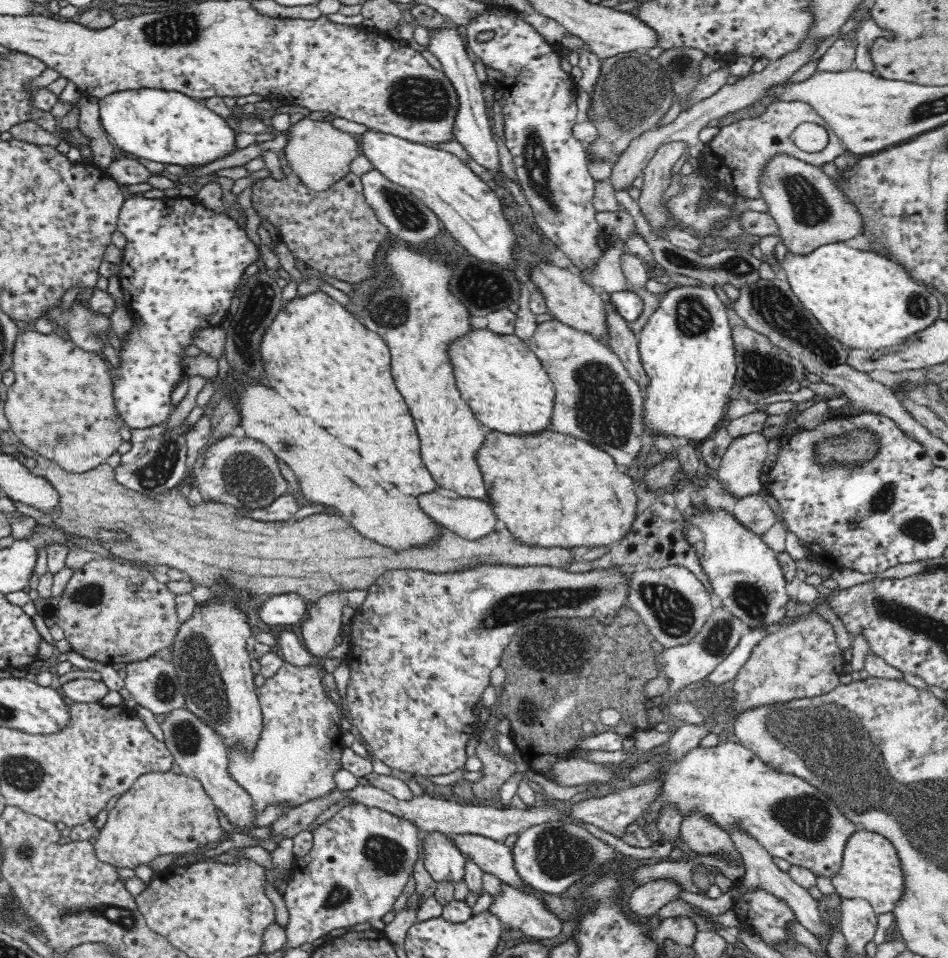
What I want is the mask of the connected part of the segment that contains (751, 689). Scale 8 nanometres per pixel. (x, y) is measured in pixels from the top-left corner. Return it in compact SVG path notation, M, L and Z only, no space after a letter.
M810 613L789 625L784 625L776 632L765 636L756 647L751 650L751 655L746 664L738 671L734 678L732 698L732 716L740 714L742 710L765 706L778 702L789 702L798 698L813 698L821 694L828 694L840 686L840 676L845 674L843 651L836 645L834 629L818 613Z

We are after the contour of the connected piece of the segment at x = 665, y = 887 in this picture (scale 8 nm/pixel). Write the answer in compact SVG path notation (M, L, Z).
M656 878L656 880L644 882L632 892L628 907L634 917L648 917L658 913L672 901L680 899L683 891L685 891L683 886L669 878Z

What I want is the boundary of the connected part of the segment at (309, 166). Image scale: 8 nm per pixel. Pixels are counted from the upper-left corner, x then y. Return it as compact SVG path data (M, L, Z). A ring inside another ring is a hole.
M304 117L280 131L286 135L284 154L292 175L296 175L311 191L327 191L350 172L350 164L360 156L358 140L349 132L336 128L330 121Z

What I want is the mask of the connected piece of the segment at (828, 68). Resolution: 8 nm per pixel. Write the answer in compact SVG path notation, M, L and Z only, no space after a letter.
M836 38L834 43L826 50L818 60L817 72L844 72L854 68L856 44L852 38Z

